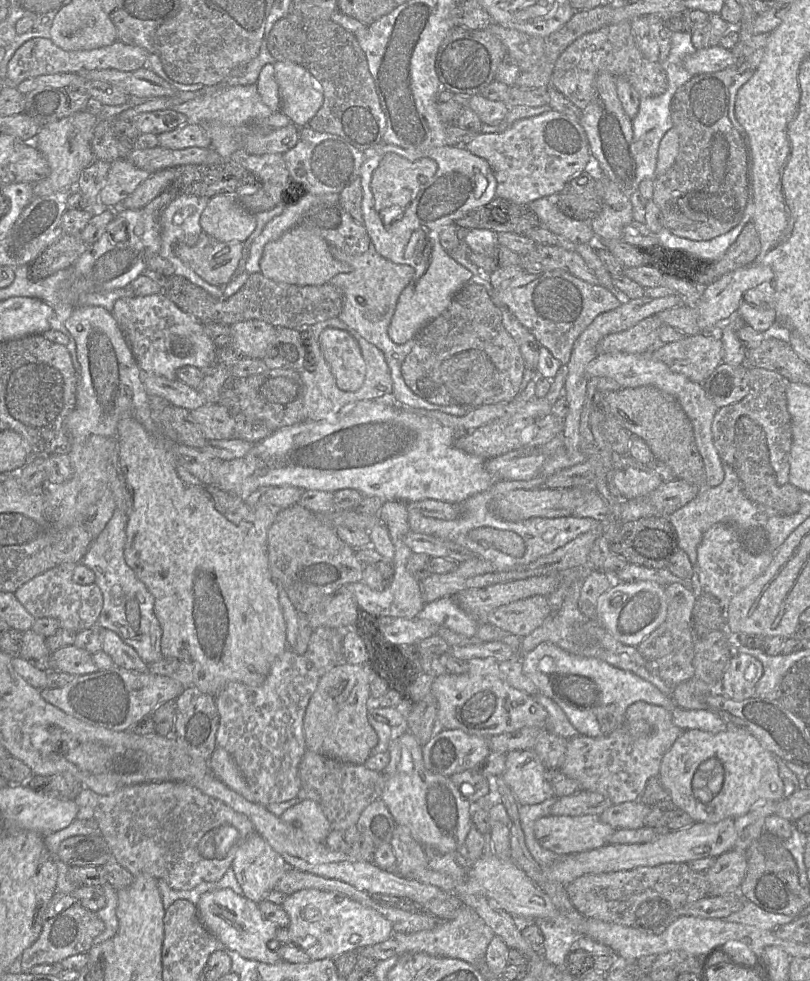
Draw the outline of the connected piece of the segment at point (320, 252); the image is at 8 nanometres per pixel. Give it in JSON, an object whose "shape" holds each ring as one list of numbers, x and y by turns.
{"shape":[[294,226,275,241,266,244,260,259,260,272,275,282,298,286,323,285,339,273,352,270,347,263,336,260,327,241,302,226]]}

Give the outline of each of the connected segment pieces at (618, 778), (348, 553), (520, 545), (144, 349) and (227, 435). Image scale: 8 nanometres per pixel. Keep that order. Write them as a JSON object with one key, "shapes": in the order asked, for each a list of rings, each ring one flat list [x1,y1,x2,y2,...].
{"shapes":[[[636,702,625,713,626,722,647,721,652,732,647,736,632,735,623,724,604,737,578,735,567,739,567,747,561,771,576,780,583,791,596,792,611,800,613,805,639,799,647,781,658,776,663,756,671,748,683,730,672,720,672,714,662,706]],[[299,504,277,512,267,539,271,576,277,586,286,591,300,613,311,613,324,597,363,579,364,566,356,558,356,550,344,543,335,529,324,523,316,513]],[[481,527,470,530,468,537,475,542,481,540,489,542,496,549,510,556,522,557,526,552,523,538,511,531]],[[162,292,119,298,111,314,143,374,174,380,177,379,176,370,182,366,204,369,215,363,216,346,206,334,204,324,183,312]],[[206,403,190,411,190,414,208,440,227,440,233,437,234,418,220,404]]]}

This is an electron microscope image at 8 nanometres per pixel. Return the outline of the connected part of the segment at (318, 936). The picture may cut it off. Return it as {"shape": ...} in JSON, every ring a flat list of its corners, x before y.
{"shape":[[300,890,287,896,281,906,290,919,287,929,292,944,302,949,312,961,356,952,386,941,393,933,391,923,380,913,339,893]]}

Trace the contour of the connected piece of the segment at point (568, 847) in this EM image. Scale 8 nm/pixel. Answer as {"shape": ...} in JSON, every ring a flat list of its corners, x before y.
{"shape":[[598,815,552,816,538,819,534,824,534,835,538,843,558,855,571,855,600,848,616,830,604,823]]}

